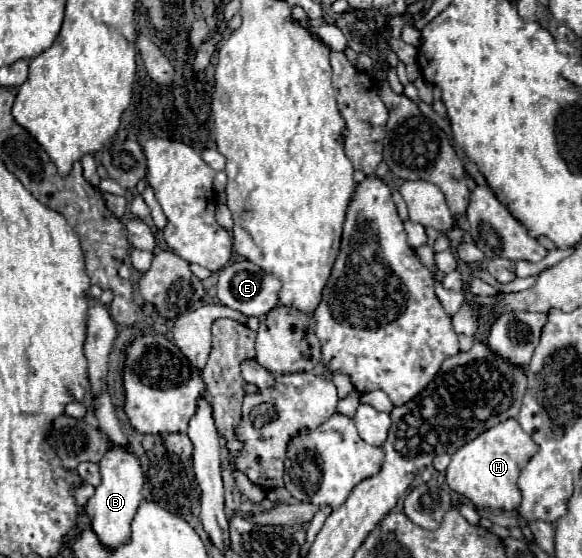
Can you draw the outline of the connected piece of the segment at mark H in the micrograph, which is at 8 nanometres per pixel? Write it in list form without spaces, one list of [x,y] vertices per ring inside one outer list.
[[[507,419],[483,431],[471,443],[465,443],[453,453],[451,465],[447,467],[447,485],[451,491],[473,501],[475,507],[491,511],[513,511],[521,503],[521,493],[517,489],[519,473],[535,453],[535,441],[519,427],[517,419]]]

